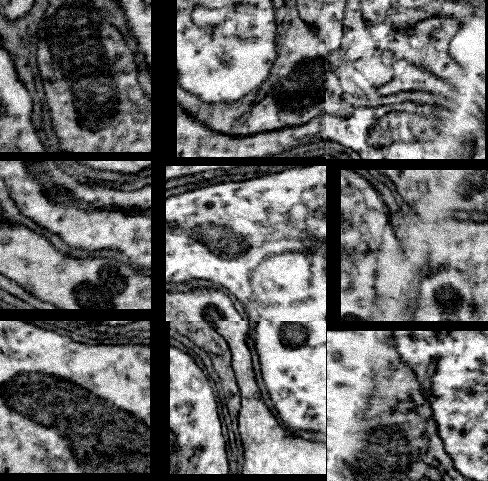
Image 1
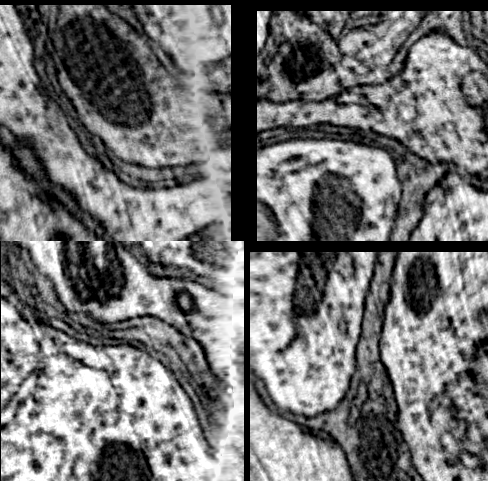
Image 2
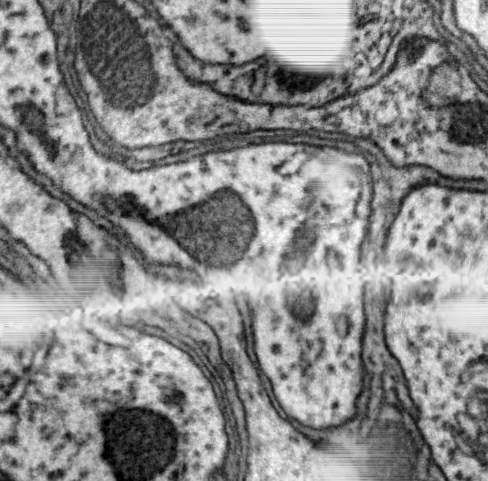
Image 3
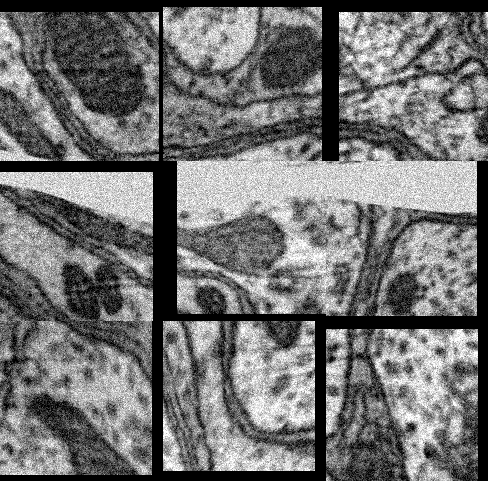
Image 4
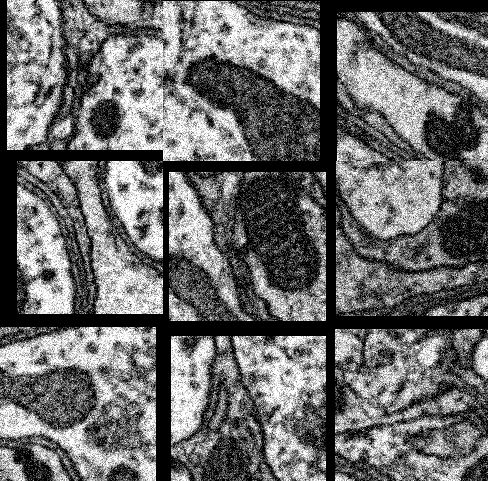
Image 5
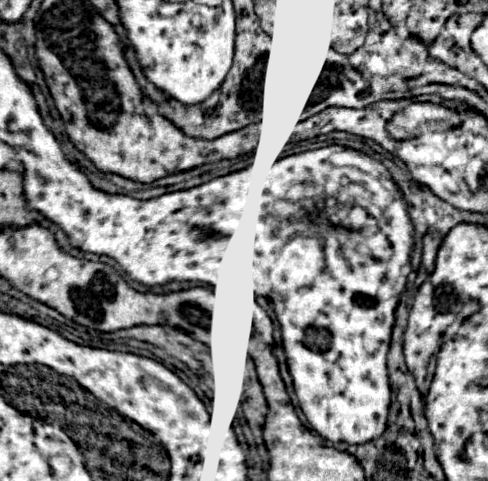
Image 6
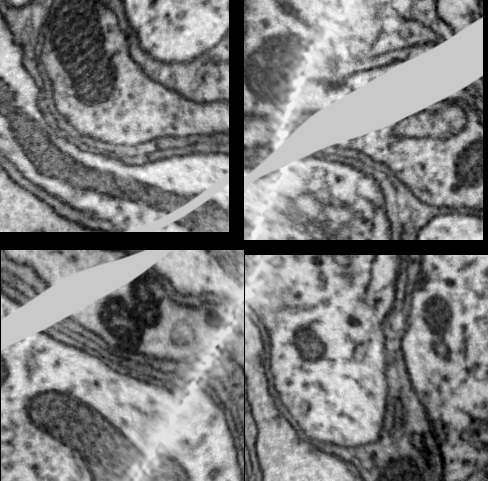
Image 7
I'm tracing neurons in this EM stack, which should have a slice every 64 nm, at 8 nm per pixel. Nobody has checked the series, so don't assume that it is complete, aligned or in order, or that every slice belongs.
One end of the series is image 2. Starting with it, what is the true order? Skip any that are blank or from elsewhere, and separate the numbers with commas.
2, 3, 4, 5, 7, 1, 6

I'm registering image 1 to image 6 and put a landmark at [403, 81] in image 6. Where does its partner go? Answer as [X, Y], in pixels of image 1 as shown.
[378, 90]

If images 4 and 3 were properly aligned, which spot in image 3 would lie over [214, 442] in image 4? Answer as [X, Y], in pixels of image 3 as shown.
[249, 399]

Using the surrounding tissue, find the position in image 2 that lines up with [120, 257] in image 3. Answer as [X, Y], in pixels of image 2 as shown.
[125, 272]

